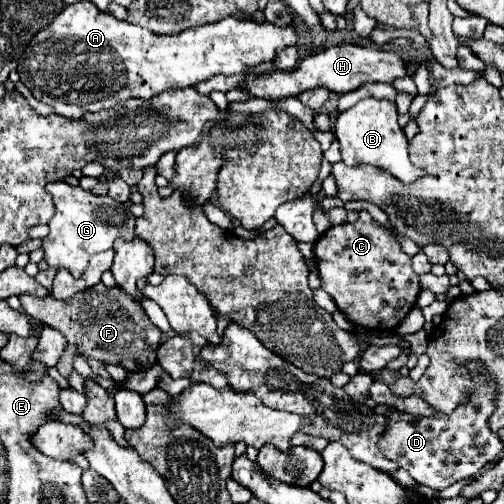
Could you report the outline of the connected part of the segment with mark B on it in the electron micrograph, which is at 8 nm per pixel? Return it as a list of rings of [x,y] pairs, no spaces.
[[[366,98],[356,106],[344,110],[338,116],[334,128],[334,134],[340,140],[342,160],[348,166],[372,164],[390,172],[400,182],[414,182],[420,178],[420,168],[416,168],[408,158],[408,140],[404,136],[404,130],[398,126],[398,112],[394,102]]]

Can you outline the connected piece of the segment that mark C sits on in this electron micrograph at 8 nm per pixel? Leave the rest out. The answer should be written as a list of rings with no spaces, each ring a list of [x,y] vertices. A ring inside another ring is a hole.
[[[366,210],[354,224],[328,228],[314,244],[314,260],[326,290],[338,310],[356,326],[368,330],[392,330],[416,306],[420,278],[412,270],[412,258],[400,250],[394,236]]]

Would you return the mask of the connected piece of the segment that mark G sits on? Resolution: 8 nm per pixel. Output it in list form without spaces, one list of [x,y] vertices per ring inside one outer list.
[[[66,182],[48,184],[48,192],[54,198],[56,214],[48,222],[50,234],[44,238],[44,260],[56,268],[68,268],[72,276],[80,278],[88,266],[90,256],[110,250],[114,240],[134,240],[136,238],[136,216],[130,212],[128,204],[120,204],[110,196],[94,196],[80,186],[68,186]]]

